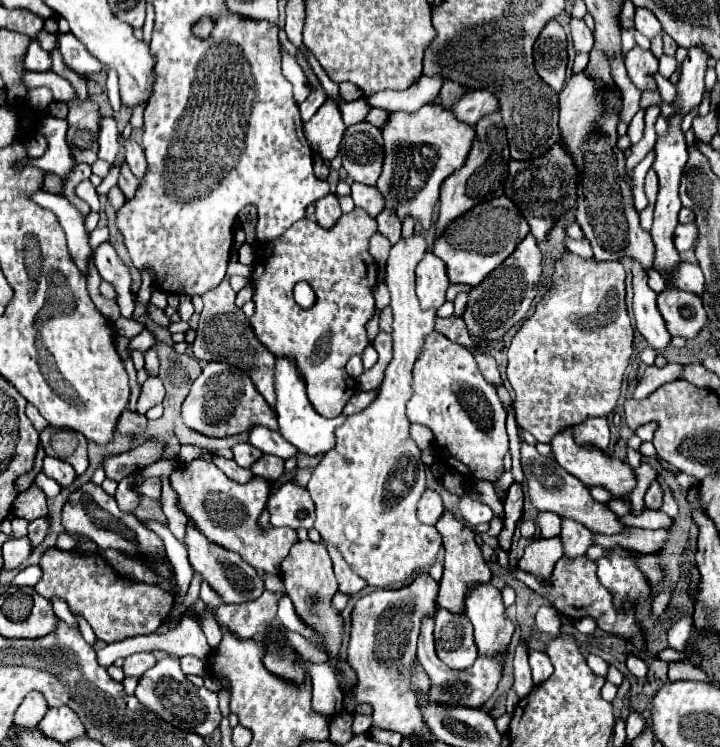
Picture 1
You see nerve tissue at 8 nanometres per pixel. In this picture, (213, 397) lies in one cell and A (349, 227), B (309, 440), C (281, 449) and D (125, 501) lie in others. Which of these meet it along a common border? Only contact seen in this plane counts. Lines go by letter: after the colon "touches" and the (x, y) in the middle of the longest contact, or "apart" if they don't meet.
A: apart
B: touches (277, 420)
C: touches (261, 425)
D: apart

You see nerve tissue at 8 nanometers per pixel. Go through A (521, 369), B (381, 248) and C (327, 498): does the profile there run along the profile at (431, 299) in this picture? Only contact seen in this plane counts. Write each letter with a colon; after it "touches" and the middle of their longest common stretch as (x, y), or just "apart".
A: apart
B: apart
C: touches (415, 287)

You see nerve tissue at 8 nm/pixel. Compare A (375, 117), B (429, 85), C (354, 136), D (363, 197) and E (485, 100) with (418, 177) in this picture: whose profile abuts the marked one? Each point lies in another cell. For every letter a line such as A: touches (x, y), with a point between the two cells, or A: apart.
A: touches (385, 120)
B: touches (412, 111)
C: touches (383, 155)
D: touches (380, 194)
E: touches (458, 118)

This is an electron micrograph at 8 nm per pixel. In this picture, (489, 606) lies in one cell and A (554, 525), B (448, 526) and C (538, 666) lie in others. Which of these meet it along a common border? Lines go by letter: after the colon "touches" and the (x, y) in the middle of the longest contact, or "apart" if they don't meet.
A: apart
B: touches (470, 590)
C: apart

